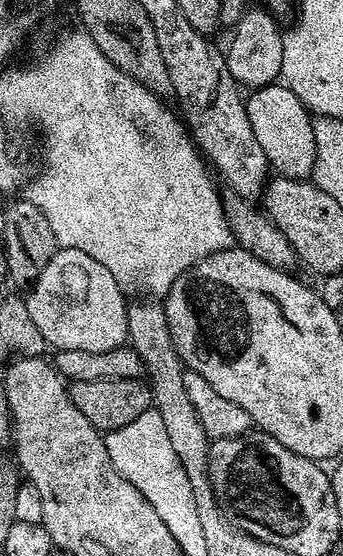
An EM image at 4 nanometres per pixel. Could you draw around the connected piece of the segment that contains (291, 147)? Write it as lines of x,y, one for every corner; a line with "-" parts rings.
282,82
264,84
249,95
245,101
252,134
256,134
256,142
260,142
271,169
289,180
310,180
316,166
316,134
310,109

